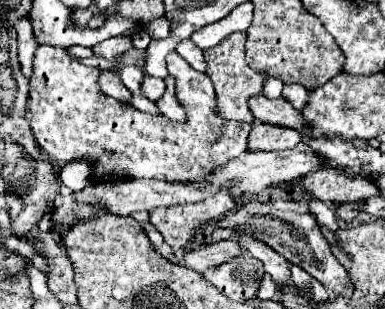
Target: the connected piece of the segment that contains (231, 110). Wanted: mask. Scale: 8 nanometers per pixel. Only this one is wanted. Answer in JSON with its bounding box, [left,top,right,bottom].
[204,32,264,124]

